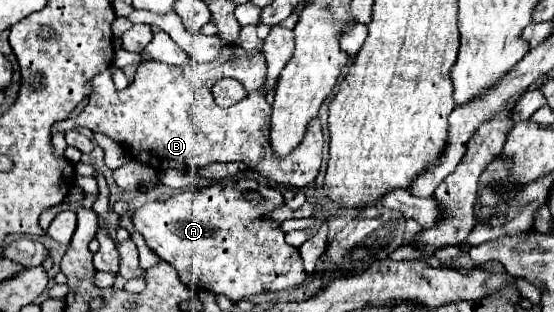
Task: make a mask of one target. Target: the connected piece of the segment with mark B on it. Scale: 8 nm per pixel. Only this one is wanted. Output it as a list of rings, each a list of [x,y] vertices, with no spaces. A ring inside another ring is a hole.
[[[233,44],[226,45],[221,55],[230,56],[218,57],[212,63],[198,63],[190,59],[186,67],[142,61],[134,81],[122,91],[114,89],[112,68],[109,67],[102,75],[94,77],[92,93],[88,97],[90,101],[80,117],[74,119],[76,127],[88,127],[94,133],[108,135],[136,161],[158,171],[194,171],[214,161],[240,161],[246,169],[264,175],[278,189],[300,191],[308,187],[316,179],[322,163],[324,139],[320,121],[314,119],[304,141],[286,159],[278,161],[268,143],[268,121],[272,107],[268,105],[266,97],[260,95],[266,79],[264,55],[260,51],[252,53]],[[225,77],[238,79],[250,95],[246,95],[238,105],[222,109],[212,97],[212,87]]]

